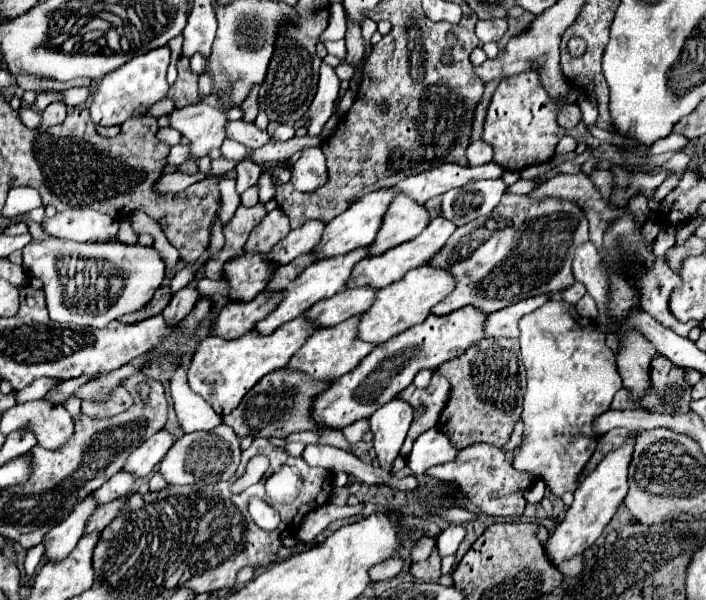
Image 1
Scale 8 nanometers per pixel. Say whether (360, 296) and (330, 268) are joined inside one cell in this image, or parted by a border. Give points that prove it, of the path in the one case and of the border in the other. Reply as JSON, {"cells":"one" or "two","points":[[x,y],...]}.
{"cells":"two","points":[[305,314],[311,307],[315,306],[315,303],[323,299],[329,299],[329,297],[333,297],[339,291],[344,291],[347,288]]}

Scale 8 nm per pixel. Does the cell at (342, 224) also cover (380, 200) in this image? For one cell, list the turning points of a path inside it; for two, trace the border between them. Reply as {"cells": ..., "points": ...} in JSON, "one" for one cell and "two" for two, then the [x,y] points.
{"cells":"one","points":[[361,211]]}

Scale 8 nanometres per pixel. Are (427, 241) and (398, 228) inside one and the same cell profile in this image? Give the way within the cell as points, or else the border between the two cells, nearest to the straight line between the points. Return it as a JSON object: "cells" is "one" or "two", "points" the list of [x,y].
{"cells":"two","points":[[369,256],[382,255],[389,251],[389,249],[401,245],[401,243],[412,241],[427,228],[427,225],[432,220]]}

